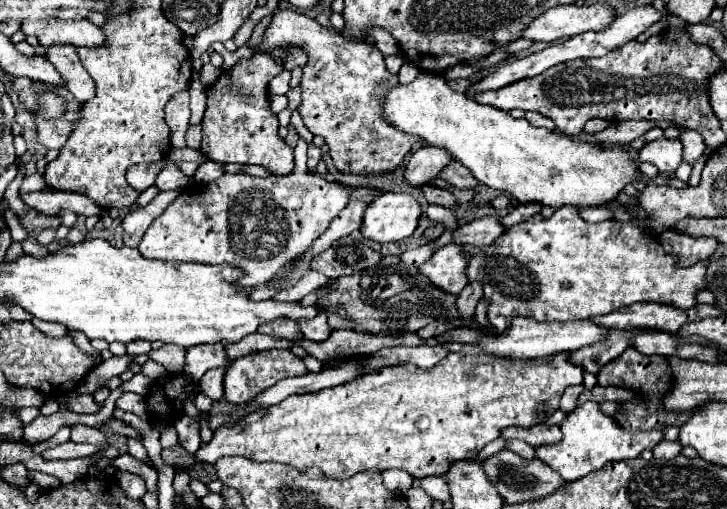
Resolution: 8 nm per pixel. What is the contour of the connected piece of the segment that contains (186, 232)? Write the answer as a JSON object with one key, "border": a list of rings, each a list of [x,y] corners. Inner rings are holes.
{"border":[[[298,140],[294,148],[296,168],[288,176],[268,176],[252,178],[246,174],[224,174],[210,184],[192,184],[184,188],[178,198],[150,224],[138,250],[148,260],[164,262],[200,262],[200,264],[232,264],[242,268],[242,286],[258,286],[268,282],[284,264],[288,264],[298,254],[306,252],[312,242],[326,232],[328,224],[344,210],[350,200],[354,186],[344,186],[340,182],[328,182],[324,178],[312,176],[308,172],[308,144]]]}

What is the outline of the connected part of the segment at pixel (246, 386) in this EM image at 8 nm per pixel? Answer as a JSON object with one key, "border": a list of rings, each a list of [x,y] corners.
{"border":[[[266,350],[266,352],[252,352],[248,356],[238,358],[236,362],[232,362],[226,368],[226,376],[224,376],[224,398],[230,404],[244,404],[248,400],[252,400],[256,394],[260,394],[262,390],[270,388],[272,384],[276,384],[282,378],[288,376],[302,376],[306,374],[306,364],[302,358],[294,356],[290,350]]]}

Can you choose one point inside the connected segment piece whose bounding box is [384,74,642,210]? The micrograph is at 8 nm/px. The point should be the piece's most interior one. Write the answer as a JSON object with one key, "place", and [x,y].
{"place":[537,165]}

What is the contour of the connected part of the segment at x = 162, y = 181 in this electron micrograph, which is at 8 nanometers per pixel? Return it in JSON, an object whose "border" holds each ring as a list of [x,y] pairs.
{"border":[[[166,160],[164,170],[156,178],[156,186],[160,190],[180,190],[180,188],[189,185],[190,181],[192,181],[192,178],[182,174],[172,160]]]}

